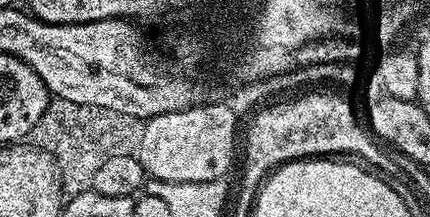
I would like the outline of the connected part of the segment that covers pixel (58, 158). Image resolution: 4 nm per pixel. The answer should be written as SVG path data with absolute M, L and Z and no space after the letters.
M54 98L49 101L42 117L32 127L30 138L35 147L55 158L61 191L71 198L91 191L95 171L107 159L114 158L115 155L137 155L144 130L145 121L139 116Z

